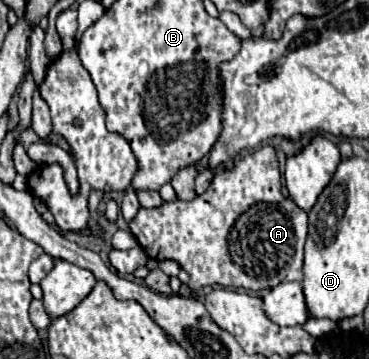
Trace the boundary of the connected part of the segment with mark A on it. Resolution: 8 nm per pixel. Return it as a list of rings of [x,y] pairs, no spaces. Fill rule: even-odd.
[[[261,147],[259,151],[239,159],[231,171],[215,171],[211,187],[189,203],[175,201],[165,203],[159,209],[139,209],[137,217],[129,223],[129,229],[149,257],[157,261],[171,259],[179,263],[179,267],[189,273],[187,285],[193,291],[199,291],[213,283],[223,287],[235,285],[251,291],[263,291],[273,289],[285,281],[303,279],[303,243],[307,237],[307,213],[303,213],[289,197],[283,197],[277,155],[271,147]]]

